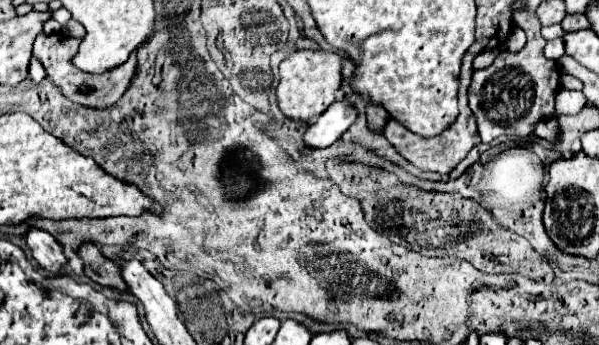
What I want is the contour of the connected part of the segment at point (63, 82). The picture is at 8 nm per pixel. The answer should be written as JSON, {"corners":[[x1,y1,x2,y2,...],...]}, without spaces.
{"corners":[[41,33,41,35,37,35,37,39,33,43,33,55,43,63,47,75,53,79,53,83,57,83,61,93,69,95,69,99,73,103,87,105,87,107,109,107,109,105,117,103,117,99,129,89,129,85,131,85,131,81,135,77,137,49,131,53,131,57,121,67,113,67,113,69,109,69,107,73,101,73,101,75,91,75,91,73,79,71,73,65,73,57,77,55,79,43,81,43,81,39,75,39,75,37]]}

